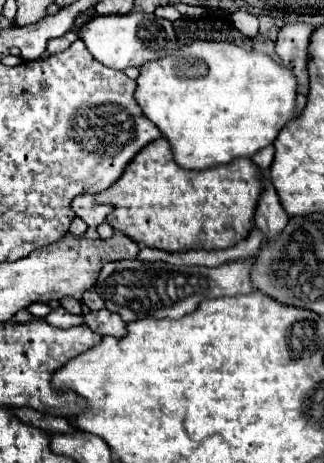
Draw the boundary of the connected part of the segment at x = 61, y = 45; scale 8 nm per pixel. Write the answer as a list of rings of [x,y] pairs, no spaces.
[[[72,30],[72,32],[64,34],[62,38],[48,40],[48,52],[50,52],[50,54],[56,54],[56,52],[60,52],[60,50],[68,48],[68,44],[70,44],[70,42],[74,42],[76,38],[78,38],[78,32],[76,32],[76,30]]]

